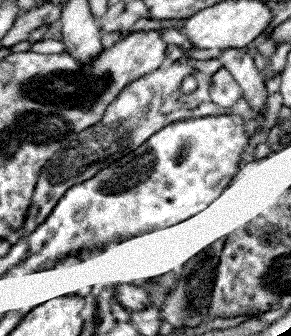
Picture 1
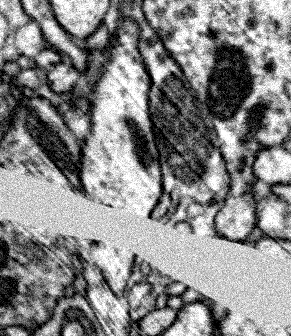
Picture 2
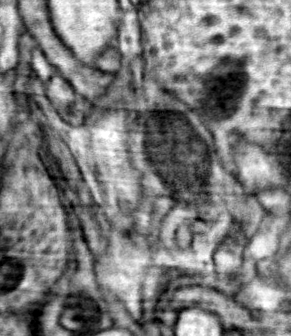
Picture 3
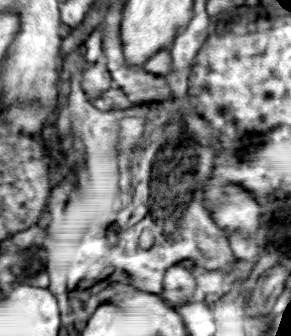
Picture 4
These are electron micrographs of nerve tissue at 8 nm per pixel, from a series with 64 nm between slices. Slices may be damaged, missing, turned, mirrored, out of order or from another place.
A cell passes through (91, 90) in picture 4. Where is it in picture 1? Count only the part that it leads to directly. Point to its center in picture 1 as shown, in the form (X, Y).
(130, 295)

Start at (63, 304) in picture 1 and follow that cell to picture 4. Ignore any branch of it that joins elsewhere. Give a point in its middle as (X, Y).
(157, 8)

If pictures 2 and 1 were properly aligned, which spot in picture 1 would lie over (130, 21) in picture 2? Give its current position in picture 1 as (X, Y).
(37, 246)

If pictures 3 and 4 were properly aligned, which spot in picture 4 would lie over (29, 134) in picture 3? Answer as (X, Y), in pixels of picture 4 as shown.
(43, 100)

